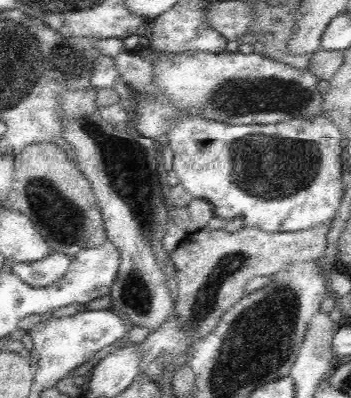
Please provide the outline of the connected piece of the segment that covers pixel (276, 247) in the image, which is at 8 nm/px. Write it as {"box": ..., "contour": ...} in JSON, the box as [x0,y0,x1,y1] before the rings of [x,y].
{"box":[170,220,331,341],"contour":[[[331,220],[293,232],[267,232],[244,226],[232,233],[225,229],[215,230],[207,225],[188,233],[170,253],[177,271],[179,295],[174,302],[174,315],[179,318],[178,323],[188,326],[195,341],[199,341],[207,337],[223,314],[245,296],[246,285],[255,276],[272,277],[297,262],[323,261],[330,223]]]}

